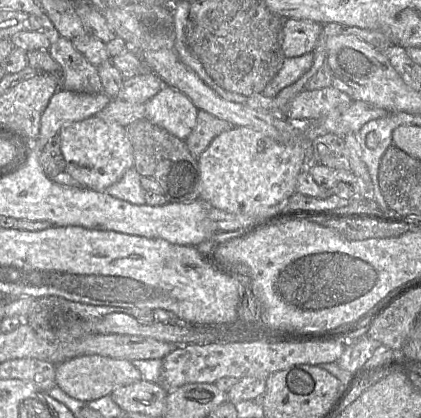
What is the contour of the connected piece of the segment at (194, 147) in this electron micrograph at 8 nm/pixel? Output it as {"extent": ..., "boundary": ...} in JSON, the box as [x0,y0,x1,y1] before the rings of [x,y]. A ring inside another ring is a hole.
{"extent":[184,110,233,159],"boundary":[[[198,110],[196,125],[184,142],[191,155],[198,159],[215,137],[233,127],[225,120],[219,119],[206,111]]]}

